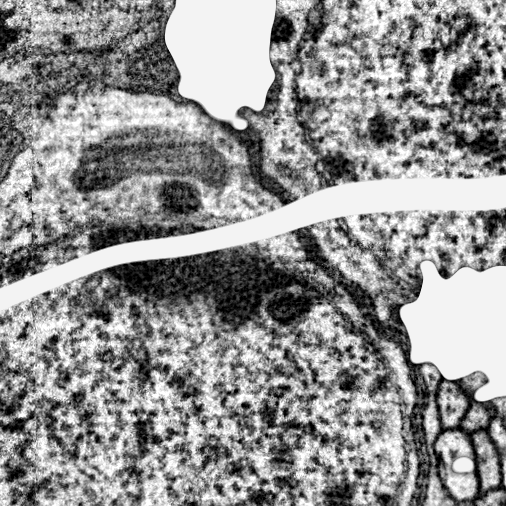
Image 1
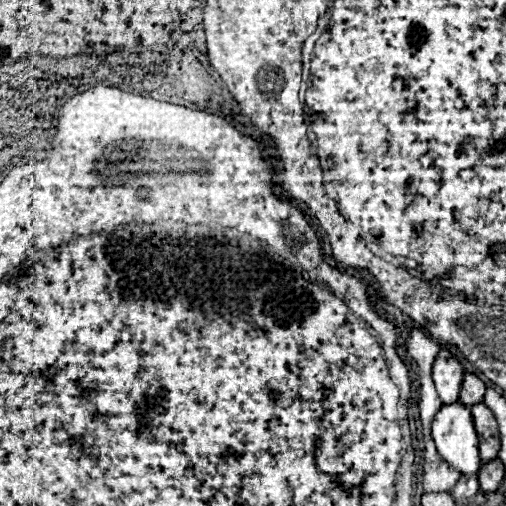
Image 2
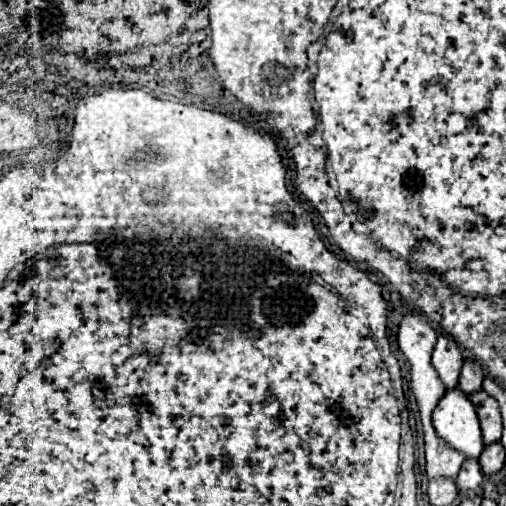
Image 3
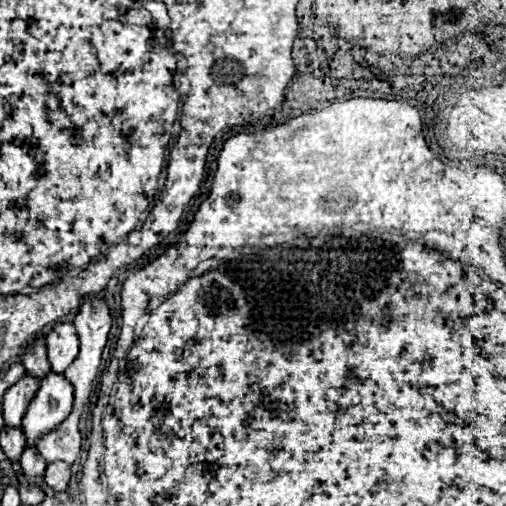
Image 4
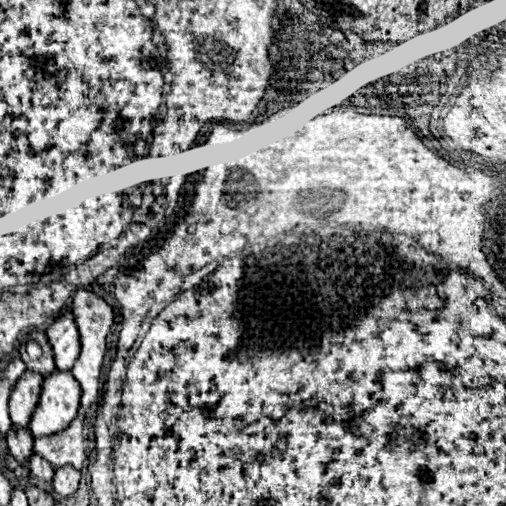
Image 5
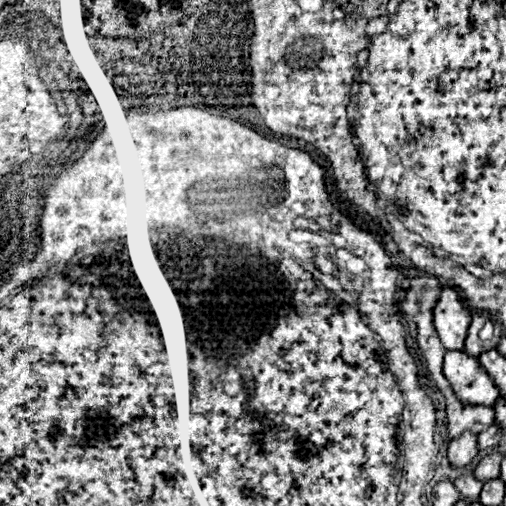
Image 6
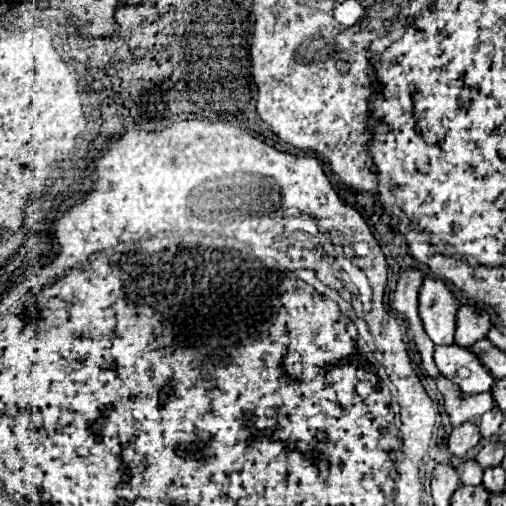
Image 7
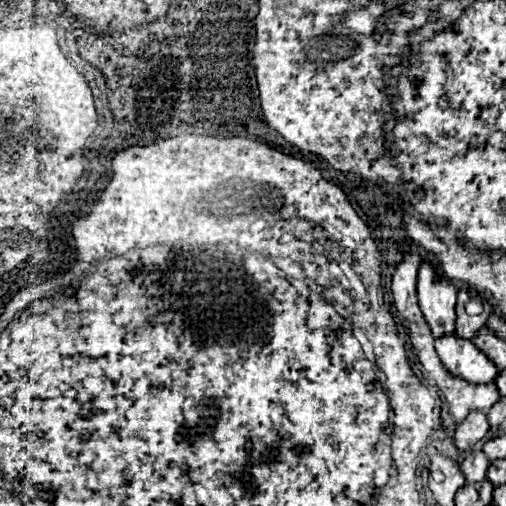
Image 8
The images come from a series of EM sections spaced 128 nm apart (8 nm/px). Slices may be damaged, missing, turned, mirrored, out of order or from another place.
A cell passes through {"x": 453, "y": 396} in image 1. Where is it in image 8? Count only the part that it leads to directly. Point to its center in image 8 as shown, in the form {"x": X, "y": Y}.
{"x": 436, "y": 296}

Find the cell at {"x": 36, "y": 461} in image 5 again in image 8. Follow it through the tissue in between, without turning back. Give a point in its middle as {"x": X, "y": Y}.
{"x": 503, "y": 408}

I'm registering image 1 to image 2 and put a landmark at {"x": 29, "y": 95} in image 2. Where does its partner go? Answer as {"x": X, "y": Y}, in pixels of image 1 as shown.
{"x": 27, "y": 86}

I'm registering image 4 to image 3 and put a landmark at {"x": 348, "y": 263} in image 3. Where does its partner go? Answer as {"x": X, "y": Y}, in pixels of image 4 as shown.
{"x": 158, "y": 263}

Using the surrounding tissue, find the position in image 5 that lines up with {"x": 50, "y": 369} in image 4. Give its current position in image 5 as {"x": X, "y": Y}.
{"x": 54, "y": 379}

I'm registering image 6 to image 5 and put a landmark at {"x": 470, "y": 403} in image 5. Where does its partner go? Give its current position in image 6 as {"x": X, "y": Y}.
{"x": 38, "y": 398}

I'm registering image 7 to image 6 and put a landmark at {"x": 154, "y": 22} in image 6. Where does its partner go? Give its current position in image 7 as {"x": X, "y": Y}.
{"x": 145, "y": 25}

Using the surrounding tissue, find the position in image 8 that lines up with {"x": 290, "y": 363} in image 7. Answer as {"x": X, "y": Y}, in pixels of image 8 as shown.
{"x": 289, "y": 359}

